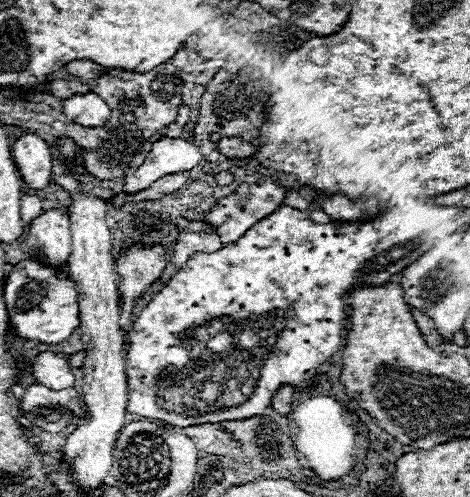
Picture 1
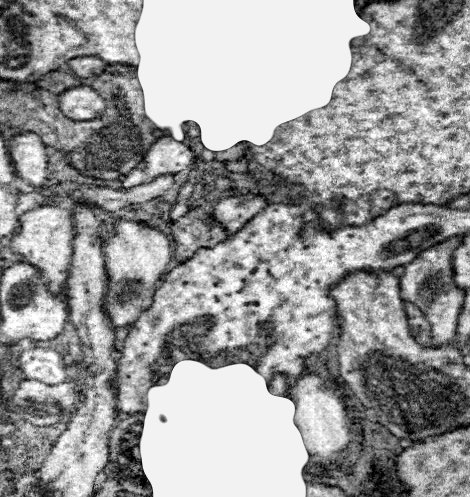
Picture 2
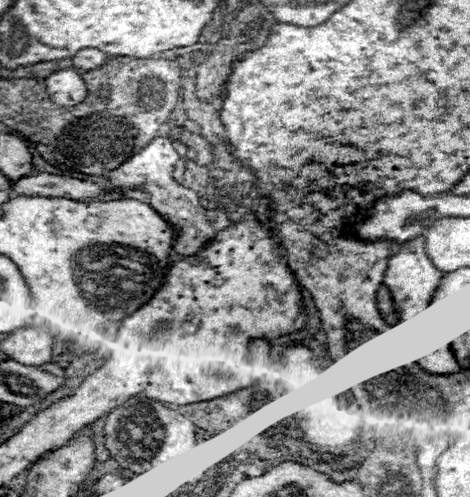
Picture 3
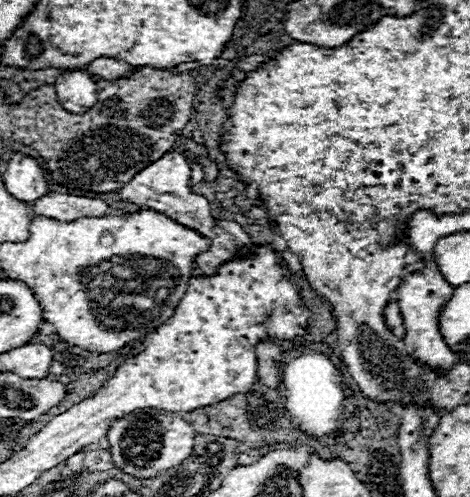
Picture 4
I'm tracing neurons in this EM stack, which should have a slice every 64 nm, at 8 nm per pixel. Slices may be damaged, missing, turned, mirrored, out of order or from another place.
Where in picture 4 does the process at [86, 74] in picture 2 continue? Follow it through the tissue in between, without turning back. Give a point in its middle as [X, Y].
[109, 69]

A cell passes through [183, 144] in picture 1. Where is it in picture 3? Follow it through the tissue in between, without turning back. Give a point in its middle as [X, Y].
[152, 170]

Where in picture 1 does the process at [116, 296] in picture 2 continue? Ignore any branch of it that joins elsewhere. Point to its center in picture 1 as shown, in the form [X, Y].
[141, 266]

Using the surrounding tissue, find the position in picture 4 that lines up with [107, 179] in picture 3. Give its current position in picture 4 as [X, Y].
[120, 192]

